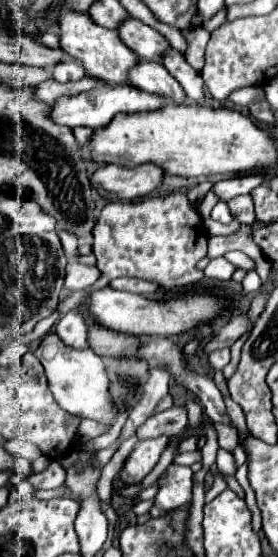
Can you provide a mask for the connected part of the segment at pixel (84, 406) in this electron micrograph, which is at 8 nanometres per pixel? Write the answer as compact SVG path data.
M49 332L41 340L39 348L35 350L35 356L43 364L49 380L49 390L53 392L57 404L63 406L63 410L77 414L81 418L93 418L103 424L113 422L117 410L111 406L111 398L107 392L109 376L103 360L97 354L91 354L91 348L83 348L83 350L71 348L55 332Z

